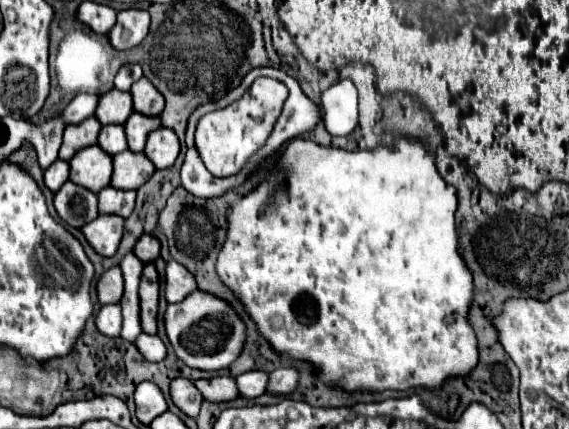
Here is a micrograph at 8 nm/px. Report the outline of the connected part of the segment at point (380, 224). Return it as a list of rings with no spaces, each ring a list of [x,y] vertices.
[[[294,139],[286,147],[280,161],[282,175],[286,177],[286,193],[278,199],[262,201],[266,191],[270,195],[270,179],[264,181],[254,193],[246,199],[234,203],[230,209],[230,237],[218,255],[216,273],[226,283],[238,299],[244,303],[250,317],[256,321],[262,335],[270,341],[270,345],[284,357],[306,359],[312,361],[320,373],[324,383],[338,383],[346,391],[368,389],[368,391],[384,391],[384,389],[410,389],[410,387],[440,387],[446,377],[466,375],[474,363],[478,361],[478,347],[474,331],[466,321],[466,313],[472,297],[472,277],[466,265],[456,251],[456,227],[454,227],[454,209],[456,209],[456,193],[454,187],[448,185],[436,171],[434,157],[424,151],[424,147],[416,141],[396,139],[392,147],[378,147],[374,151],[346,151],[334,147],[322,147],[308,139]]]

